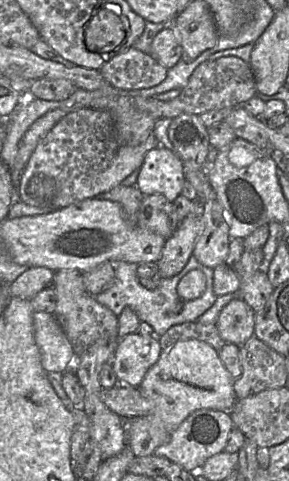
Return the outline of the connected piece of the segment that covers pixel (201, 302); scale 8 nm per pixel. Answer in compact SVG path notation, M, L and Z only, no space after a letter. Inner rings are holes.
M192 255L183 270L170 278L159 278L158 286L155 289L147 289L140 281L137 274L137 265L125 261L113 262L115 279L112 286L106 291L95 295L100 304L110 309L116 316L119 316L126 307L131 308L141 322L146 322L154 329L154 335L160 337L169 328L186 322L197 321L215 303L217 296L213 290L213 269L202 265ZM191 270L200 270L206 278L205 291L201 297L191 300L182 300L177 293L177 285L181 278Z

